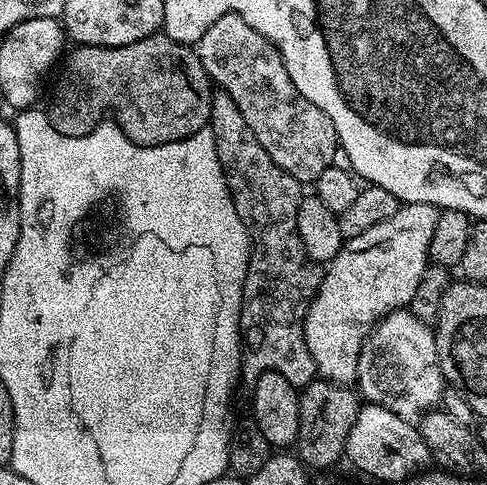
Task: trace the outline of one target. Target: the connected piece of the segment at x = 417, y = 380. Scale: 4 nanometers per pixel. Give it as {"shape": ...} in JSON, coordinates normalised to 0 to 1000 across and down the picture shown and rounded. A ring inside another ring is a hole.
{"shape":[[[838,639],[801,643],[784,654],[739,722],[733,806],[758,831],[789,837],[832,866],[858,870],[906,827],[910,798],[889,674],[862,664],[862,656]]]}

